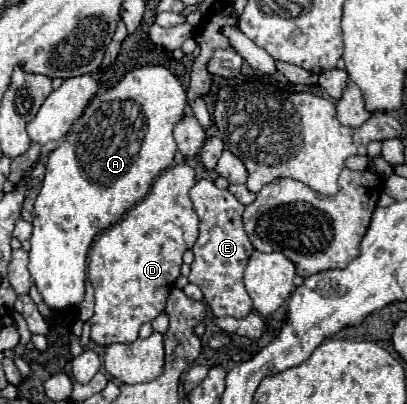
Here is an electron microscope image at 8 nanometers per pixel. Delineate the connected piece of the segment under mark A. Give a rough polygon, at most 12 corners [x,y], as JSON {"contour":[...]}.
{"contour":[[163,66],[95,96],[49,154],[29,272],[81,304],[87,252],[173,164]]}

